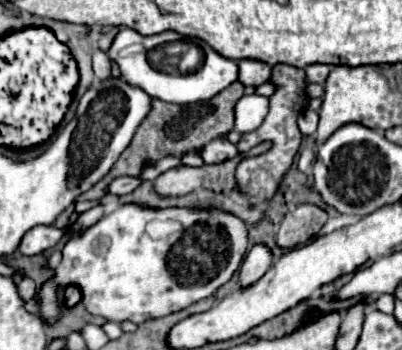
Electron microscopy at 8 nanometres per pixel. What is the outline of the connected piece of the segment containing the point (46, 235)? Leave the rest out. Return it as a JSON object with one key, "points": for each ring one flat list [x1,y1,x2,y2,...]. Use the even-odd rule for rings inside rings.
{"points":[[34,226,32,230,28,230,18,246,18,252,24,256,34,256,40,254,52,246,58,244,58,240,64,236,64,228,56,228,56,226]]}

